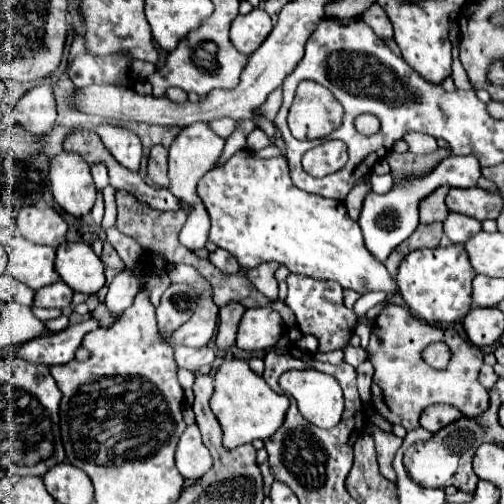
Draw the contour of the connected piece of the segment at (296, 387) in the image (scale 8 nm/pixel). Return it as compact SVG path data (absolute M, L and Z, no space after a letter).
M287 370L279 378L279 386L283 392L291 394L297 400L299 412L311 424L319 428L333 428L335 424L339 424L343 414L343 390L339 388L339 382L333 376L327 376L319 370Z

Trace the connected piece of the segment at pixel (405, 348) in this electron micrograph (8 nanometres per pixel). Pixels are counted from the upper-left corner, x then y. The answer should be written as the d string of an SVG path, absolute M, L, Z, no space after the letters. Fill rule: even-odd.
M389 304L375 318L371 332L369 352L373 354L375 374L373 374L373 404L385 420L391 424L401 424L405 430L419 428L419 416L423 408L431 404L449 404L463 412L463 416L475 418L489 406L489 392L477 380L479 368L483 366L483 352L461 338L453 328L441 328L429 324L423 318L413 316L407 308ZM443 340L453 352L453 366L445 370L435 370L427 366L421 358L421 352L427 344Z

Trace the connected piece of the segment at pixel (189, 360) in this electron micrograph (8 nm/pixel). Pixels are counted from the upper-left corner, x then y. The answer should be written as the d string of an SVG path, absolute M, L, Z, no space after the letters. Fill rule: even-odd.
M185 345L171 346L177 366L187 368L191 372L199 370L203 364L211 364L215 359L215 352L208 346L194 349Z

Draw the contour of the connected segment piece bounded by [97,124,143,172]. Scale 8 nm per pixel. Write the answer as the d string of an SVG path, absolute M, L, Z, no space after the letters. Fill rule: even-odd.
M101 124L97 128L97 134L101 136L103 144L121 166L139 172L143 154L141 154L141 140L137 134L125 128L115 128L111 124Z

